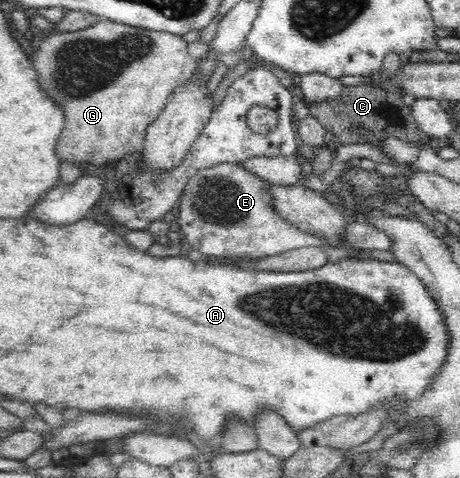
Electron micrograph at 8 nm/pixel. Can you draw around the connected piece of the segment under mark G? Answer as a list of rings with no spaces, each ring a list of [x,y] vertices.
[[[101,18],[96,25],[88,27],[88,29],[82,29],[82,31],[74,32],[62,32],[54,33],[48,37],[44,37],[41,44],[36,48],[36,53],[32,57],[32,63],[40,75],[40,81],[42,81],[42,87],[44,91],[50,95],[50,99],[58,101],[58,105],[62,105],[64,109],[64,131],[58,139],[58,149],[56,149],[56,156],[60,158],[60,163],[63,161],[74,162],[79,164],[86,162],[92,165],[104,165],[106,163],[119,161],[127,153],[140,152],[143,146],[143,141],[146,137],[148,126],[158,115],[160,115],[164,105],[168,103],[168,97],[170,93],[178,87],[178,83],[184,79],[185,72],[188,71],[186,63],[190,59],[188,54],[188,42],[186,42],[180,34],[176,35],[168,32],[152,31],[146,28],[132,27],[130,25],[118,24],[109,20]]]

